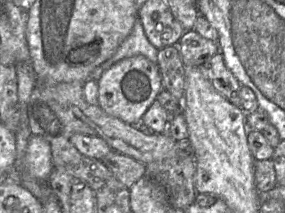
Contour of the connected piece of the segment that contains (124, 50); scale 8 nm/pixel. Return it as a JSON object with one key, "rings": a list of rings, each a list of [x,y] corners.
{"rings":[[[138,17],[130,34],[120,44],[114,55],[97,66],[91,72],[89,79],[98,81],[103,72],[109,69],[116,62],[133,56],[144,56],[152,63],[158,65],[158,51],[159,50],[147,39],[143,25]]]}

